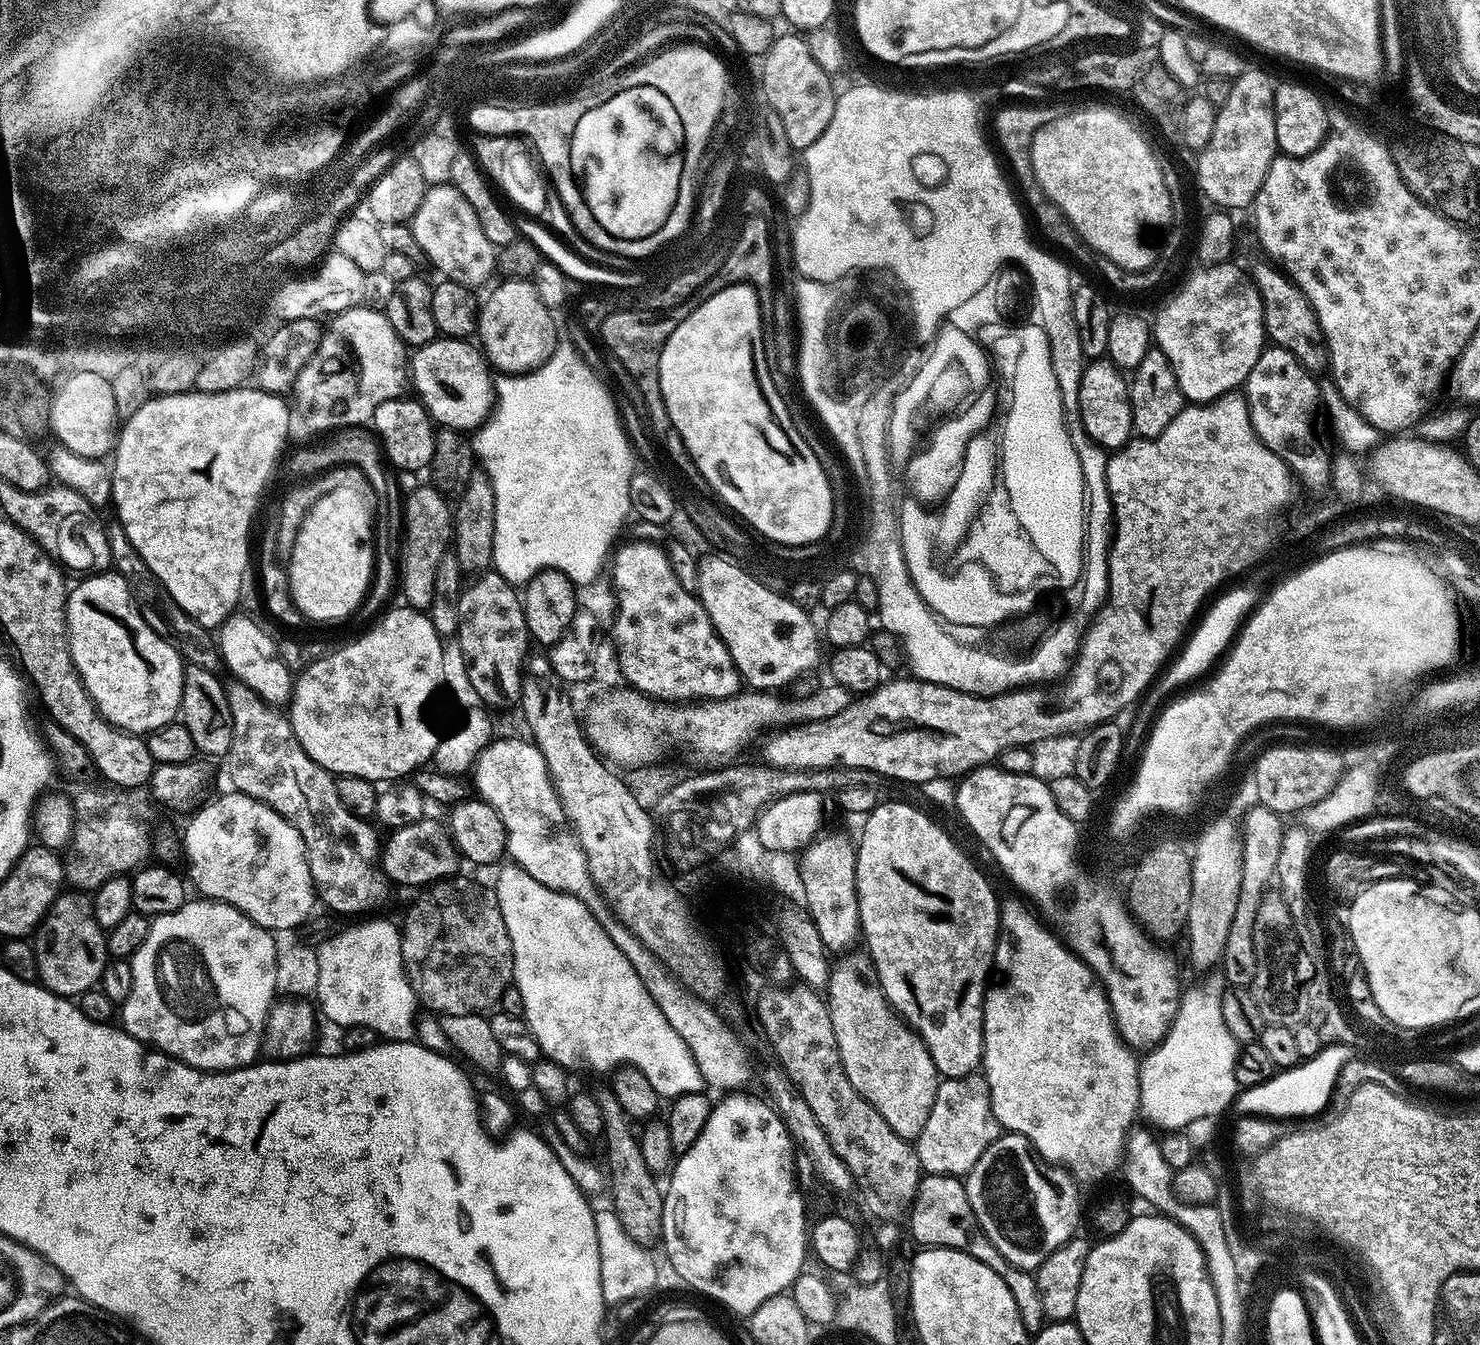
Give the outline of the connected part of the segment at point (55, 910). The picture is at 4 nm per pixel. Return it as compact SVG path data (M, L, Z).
M80 890L61 891L36 927L34 949L39 983L54 995L79 998L84 992L95 989L110 957L105 929L94 918L92 896Z

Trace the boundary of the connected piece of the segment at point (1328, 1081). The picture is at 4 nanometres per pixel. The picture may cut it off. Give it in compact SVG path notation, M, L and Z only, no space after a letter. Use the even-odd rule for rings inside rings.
M1339 1043L1325 1045L1317 1055L1295 1067L1275 1073L1267 1082L1256 1087L1243 1089L1234 1102L1235 1111L1241 1115L1257 1115L1275 1120L1316 1114L1327 1104L1333 1088L1337 1087L1340 1070L1353 1058L1354 1050L1351 1046Z

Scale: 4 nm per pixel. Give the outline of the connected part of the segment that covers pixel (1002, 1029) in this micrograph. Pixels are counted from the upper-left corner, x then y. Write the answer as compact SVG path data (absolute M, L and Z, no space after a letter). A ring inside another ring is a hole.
M1019 895L1003 897L1000 900L1000 939L996 941L996 958L994 961L994 982L989 983L984 994L984 1059L982 1075L990 1086L990 1102L994 1118L998 1118L1005 1133L1016 1132L1024 1136L1036 1149L1037 1153L1049 1164L1059 1164L1072 1173L1077 1182L1085 1180L1096 1184L1104 1180L1112 1171L1119 1169L1124 1152L1124 1137L1133 1127L1140 1111L1140 1091L1138 1090L1138 1060L1133 1049L1127 1047L1116 1031L1116 1022L1112 1019L1112 1008L1108 1005L1108 995L1100 987L1099 980L1080 957L1071 952L1068 945L1043 923L1041 917Z

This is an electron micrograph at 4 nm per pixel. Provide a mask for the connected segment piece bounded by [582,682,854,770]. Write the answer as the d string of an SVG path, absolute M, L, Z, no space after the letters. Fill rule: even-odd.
M831 682L825 683L822 687L817 690L814 694L810 694L805 700L798 700L795 698L787 698L788 700L779 700L777 693L772 690L741 690L736 693L735 696L730 698L722 698L721 700L705 700L703 702L669 702L666 700L653 700L651 696L645 696L644 693L636 691L635 688L631 686L621 686L615 687L611 690L601 691L601 696L593 702L588 708L588 713L583 713L582 716L582 727L587 735L589 744L596 749L597 753L605 761L611 762L613 765L621 764L624 770L631 770L635 768L646 768L648 765L659 765L661 762L667 761L668 755L671 752L676 752L680 748L680 752L689 760L692 764L700 764L696 766L720 766L725 762L731 761L732 756L735 752L740 752L752 739L755 738L759 732L764 732L767 728L772 728L771 730L779 729L781 726L795 726L797 724L813 724L819 720L825 720L826 718L834 718L834 714L838 714L842 710L846 710L846 706L851 704L854 696L853 693L847 692L841 684L834 684Z

